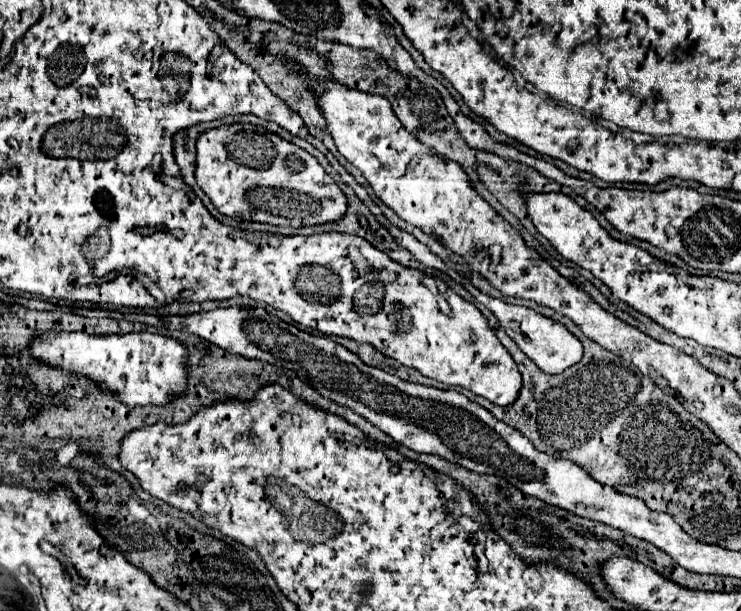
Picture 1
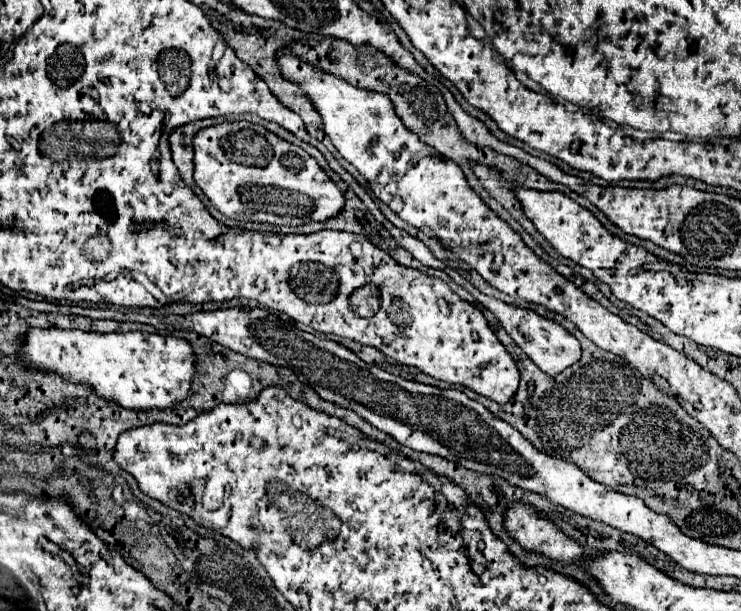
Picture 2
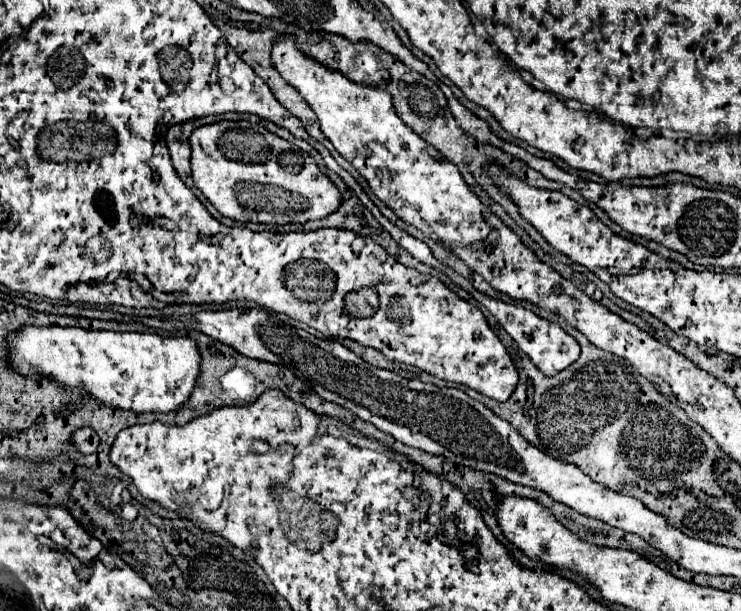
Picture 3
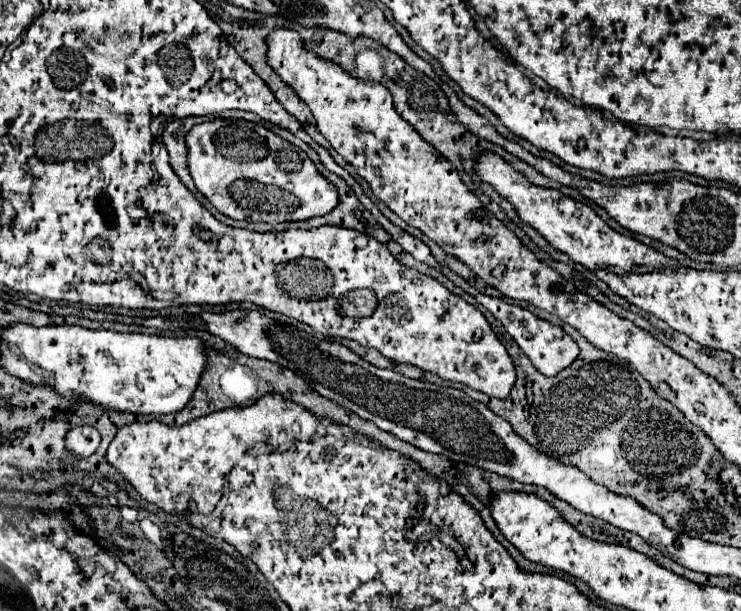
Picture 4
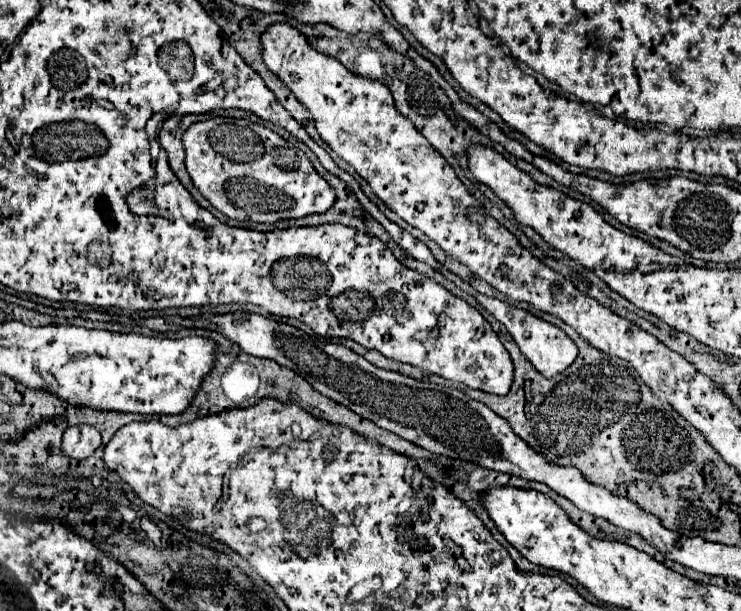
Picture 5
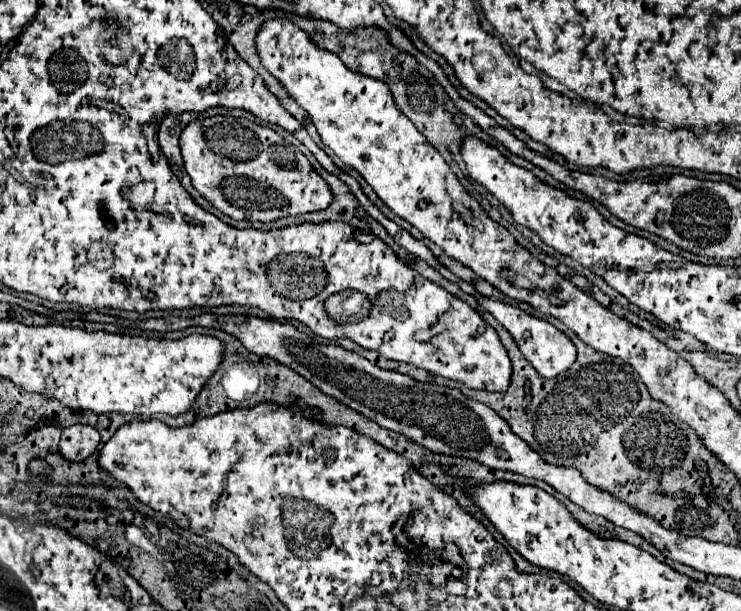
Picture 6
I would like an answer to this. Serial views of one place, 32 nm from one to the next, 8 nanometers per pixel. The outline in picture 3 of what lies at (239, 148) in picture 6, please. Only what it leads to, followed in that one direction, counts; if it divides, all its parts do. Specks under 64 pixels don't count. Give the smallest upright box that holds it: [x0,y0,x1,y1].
[190,120,340,224]

